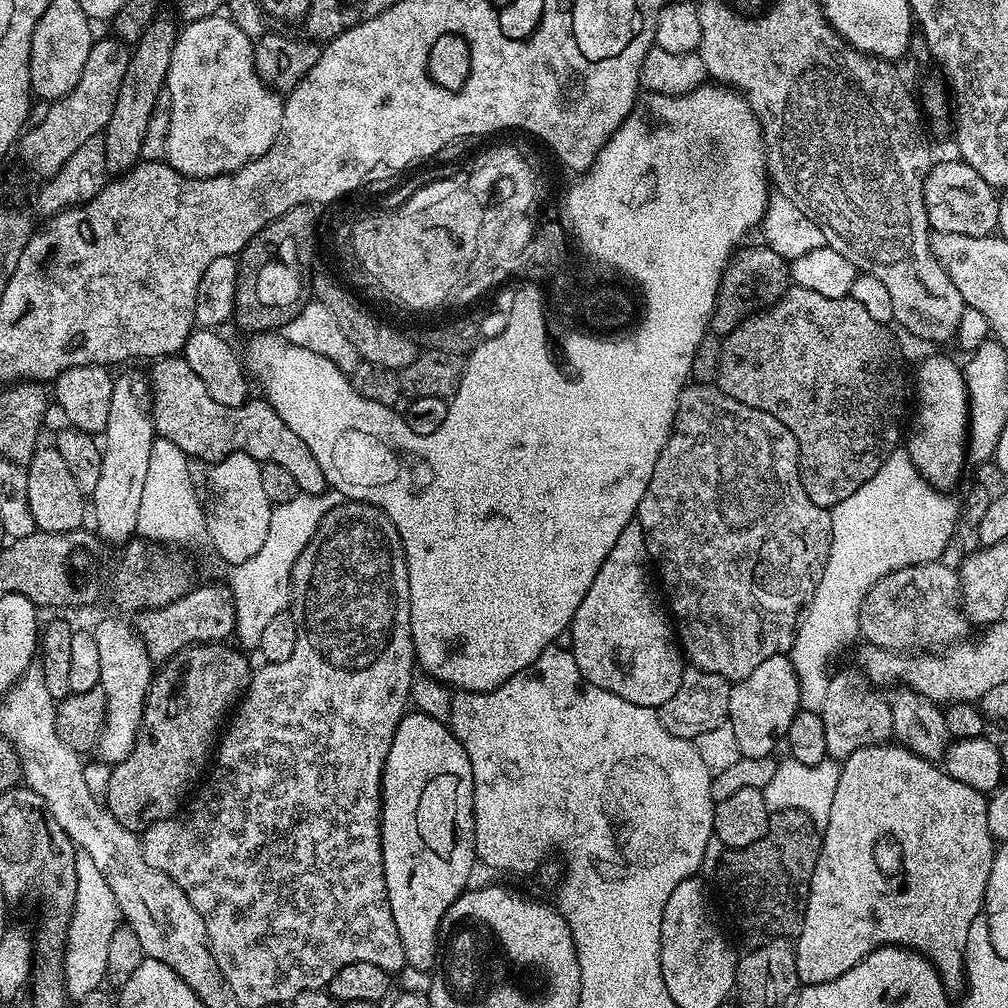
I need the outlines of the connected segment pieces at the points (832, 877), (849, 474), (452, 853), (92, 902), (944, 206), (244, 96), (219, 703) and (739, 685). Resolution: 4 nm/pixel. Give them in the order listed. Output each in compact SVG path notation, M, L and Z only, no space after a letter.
M881 742L871 744L869 748L859 748L848 759L843 761L838 778L838 790L834 790L834 803L830 805L830 818L828 825L822 829L822 843L820 857L814 866L814 874L810 882L808 905L804 915L804 925L800 935L795 937L796 973L801 985L825 984L850 970L858 962L862 962L875 948L899 946L911 948L913 952L925 956L935 966L936 973L945 989L963 989L964 955L966 954L966 933L970 931L970 922L982 915L984 895L990 878L990 866L996 853L997 845L994 843L988 825L988 800L985 793L974 790L962 782L958 782L929 760L915 756L910 749L897 746L895 743Z
M792 286L775 304L760 311L764 312L758 313L757 316L745 315L739 326L730 335L723 337L720 369L717 372L715 387L721 388L727 396L746 406L754 406L754 410L762 410L778 418L778 422L782 422L782 426L786 426L786 430L794 434L800 451L802 490L806 490L806 498L810 498L814 506L831 510L838 506L838 502L846 502L846 498L850 498L850 494L854 494L858 486L874 478L882 462L886 462L886 458L890 458L890 454L897 451L899 444L896 443L900 440L900 419L904 416L904 372L900 369L900 348L896 345L895 338L888 333L889 325L880 324L874 318L870 318L869 312L863 306L858 306L858 302L852 299L851 295L842 298L825 298L823 294L814 294L814 290Z
M413 711L405 714L400 724L394 730L394 736L390 742L390 748L386 754L384 773L380 779L380 849L382 850L382 862L384 863L384 877L386 878L386 890L390 902L390 914L394 914L394 926L398 926L398 938L402 942L405 965L416 967L420 971L431 973L438 959L438 937L440 935L440 923L446 914L446 910L469 887L468 879L472 876L472 867L477 867L476 838L474 835L474 821L472 818L472 791L474 790L474 778L470 758L466 750L458 742L458 738L452 732L451 727L445 721L435 720L424 716L421 712Z
M83 854L76 857L76 909L72 912L72 921L68 927L68 942L62 953L64 961L64 979L68 995L73 1001L86 998L106 980L106 954L110 947L110 938L118 927L118 909L114 894L102 878L102 870L94 866L93 859Z
M959 158L933 163L924 179L924 201L928 226L932 232L990 236L998 228L1000 200L991 184Z
M227 15L207 16L201 20L185 23L185 25L185 28L183 25L179 29L174 54L170 54L170 70L168 71L166 85L166 91L170 98L170 130L168 131L166 162L173 170L181 172L184 176L205 180L208 176L225 176L228 172L237 172L244 164L257 160L262 154L266 154L266 150L272 148L273 142L276 141L276 137L280 134L280 123L284 117L284 100L262 82L262 78L256 72L256 67L252 61L254 41L246 34L242 34L242 30L238 30L238 26Z
M220 642L192 645L196 654L190 662L190 686L184 688L186 694L178 704L174 704L174 698L170 694L170 688L174 686L172 678L164 678L159 671L153 675L144 706L150 706L152 712L160 702L168 704L166 730L170 730L170 736L164 736L162 730L139 730L134 750L130 750L130 754L122 762L111 765L109 772L112 773L108 776L104 796L102 792L102 800L109 814L131 832L143 833L154 822L175 817L181 811L189 795L188 787L191 784L199 785L209 767L214 745L221 735L222 725L230 709L248 691L253 669L248 668L248 660L244 657L247 655L235 647L232 649L226 646Z
M787 655L766 658L766 662L762 662L762 666L757 666L754 674L732 684L727 723L732 724L734 728L735 741L738 742L740 755L746 758L772 756L775 753L776 743L779 740L781 743L787 737L790 722L794 722L796 713L799 711L801 711L800 687L791 660L788 659Z

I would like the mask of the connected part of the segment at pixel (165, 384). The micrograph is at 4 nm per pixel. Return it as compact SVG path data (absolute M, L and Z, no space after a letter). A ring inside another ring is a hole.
M179 355L157 359L153 364L156 365L152 368L152 380L150 376L150 403L157 437L174 442L193 461L215 462L235 452L244 452L255 460L290 470L303 495L319 496L325 491L322 466L310 454L310 446L263 399L252 398L236 408L227 408L210 398L202 380Z

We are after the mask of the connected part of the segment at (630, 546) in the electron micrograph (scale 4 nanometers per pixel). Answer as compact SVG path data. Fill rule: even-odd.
M638 522L628 524L622 530L622 534L618 534L618 542L614 542L610 554L606 554L602 566L598 566L598 574L594 574L594 582L590 582L590 590L586 590L586 598L582 598L582 606L578 606L578 610L574 614L570 625L570 637L572 636L570 651L572 656L576 659L578 670L583 674L585 680L589 680L591 684L598 686L602 690L606 690L610 694L618 694L618 698L626 698L626 702L634 702L634 706L646 706L647 708L658 710L666 702L670 702L670 698L674 698L674 694L682 682L682 674L686 667L686 660L682 655L681 645L674 635L673 625L670 623L669 617L662 607L661 597L658 595L658 592L658 597L656 597L656 592L652 589L651 582L648 581L648 572L644 569L647 564L649 567L650 557L648 554L648 543L644 537L642 526Z

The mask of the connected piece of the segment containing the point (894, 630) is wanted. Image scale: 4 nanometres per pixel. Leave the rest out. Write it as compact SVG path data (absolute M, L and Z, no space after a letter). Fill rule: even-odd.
M931 560L928 564L915 564L886 574L866 594L860 607L860 636L871 647L885 648L901 654L936 654L963 641L966 617L960 599L960 574L950 566Z

